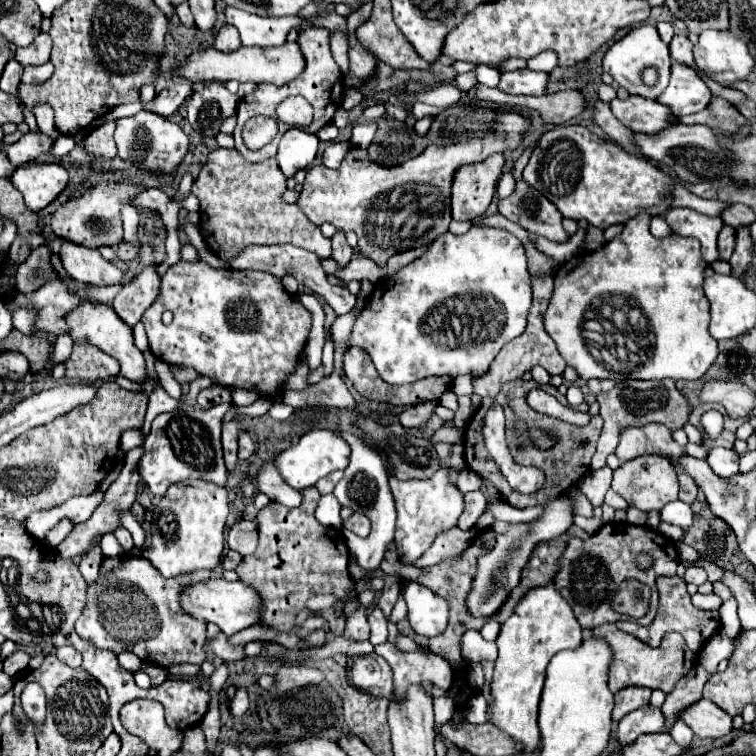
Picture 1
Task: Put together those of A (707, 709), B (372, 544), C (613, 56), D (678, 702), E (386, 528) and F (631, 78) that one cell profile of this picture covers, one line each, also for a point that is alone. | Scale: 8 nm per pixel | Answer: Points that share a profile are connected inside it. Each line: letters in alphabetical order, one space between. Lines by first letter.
A
B E
C F
D

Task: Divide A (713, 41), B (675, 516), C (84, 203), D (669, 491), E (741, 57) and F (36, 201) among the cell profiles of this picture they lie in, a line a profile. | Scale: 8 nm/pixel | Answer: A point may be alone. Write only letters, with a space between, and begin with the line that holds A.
A E
B
C
D
F

